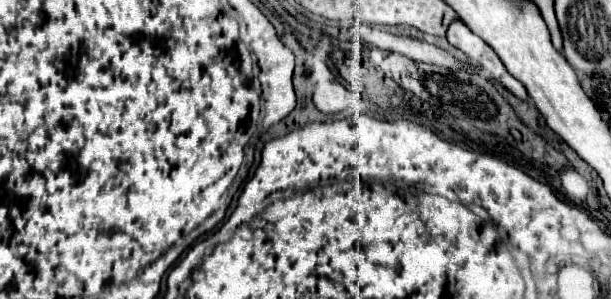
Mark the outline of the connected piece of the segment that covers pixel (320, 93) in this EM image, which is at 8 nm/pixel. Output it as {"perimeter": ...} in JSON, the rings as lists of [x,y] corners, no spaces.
{"perimeter":[[[325,82],[315,88],[313,102],[317,110],[323,112],[341,112],[347,108],[347,88],[339,82]]]}

